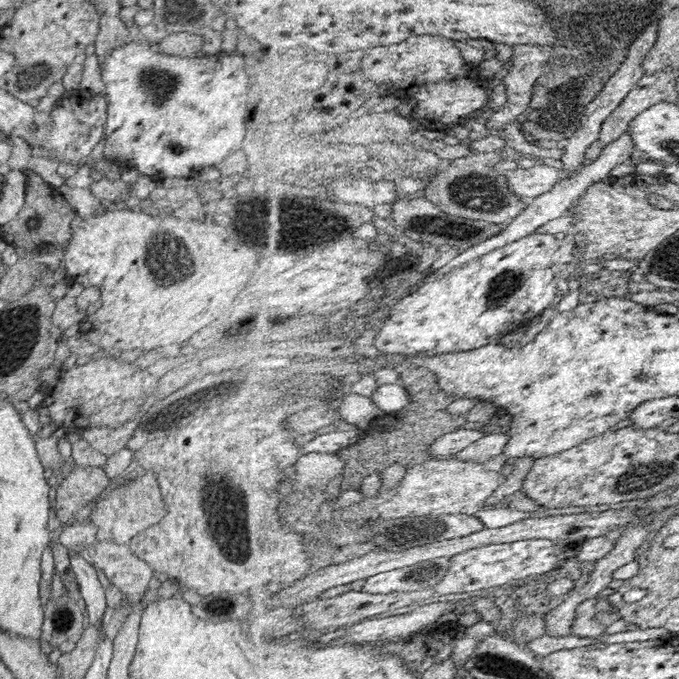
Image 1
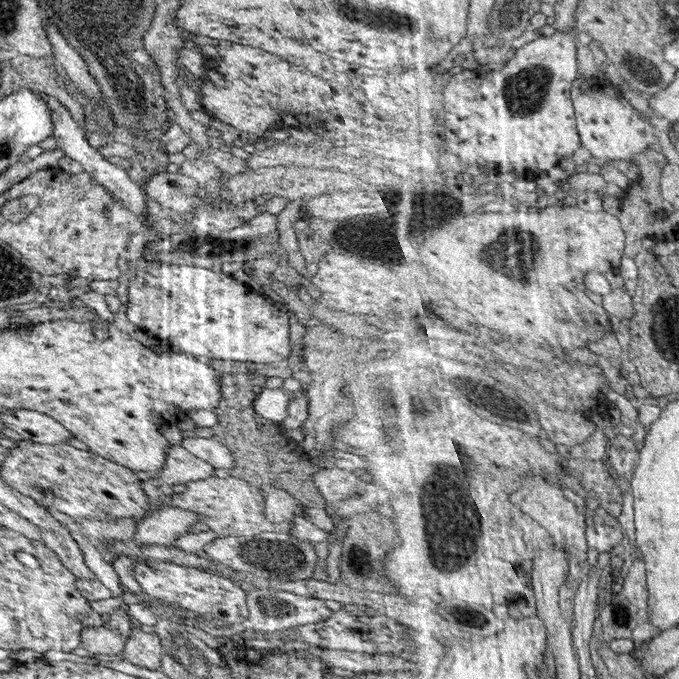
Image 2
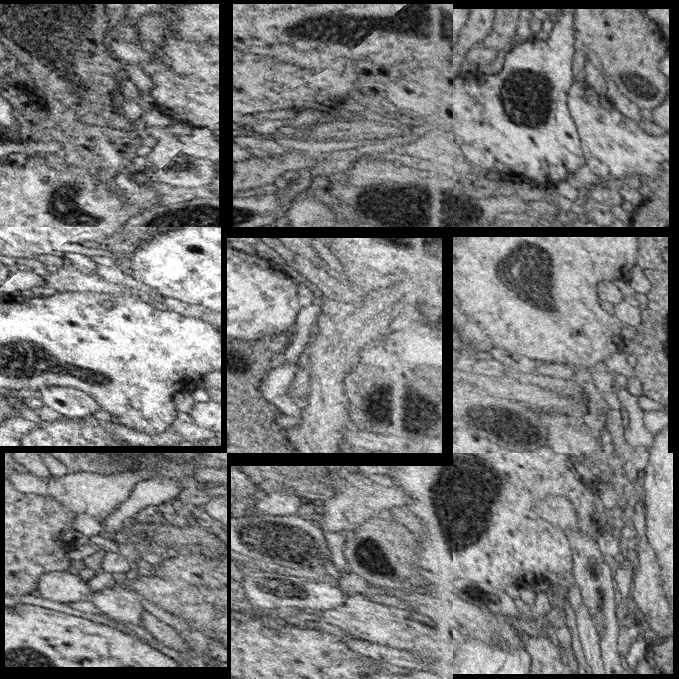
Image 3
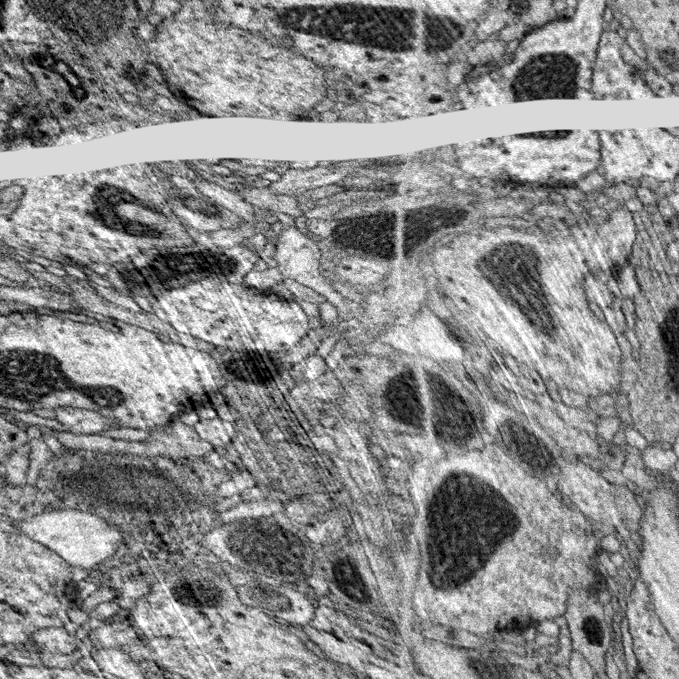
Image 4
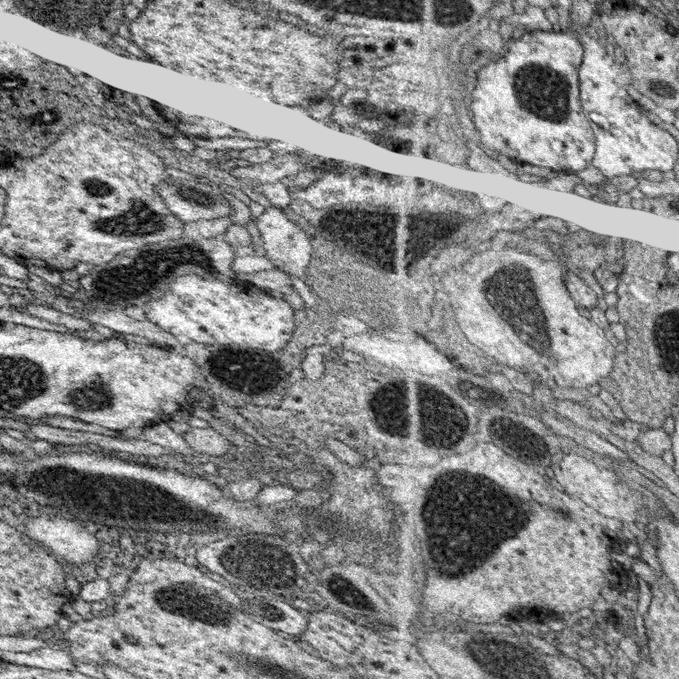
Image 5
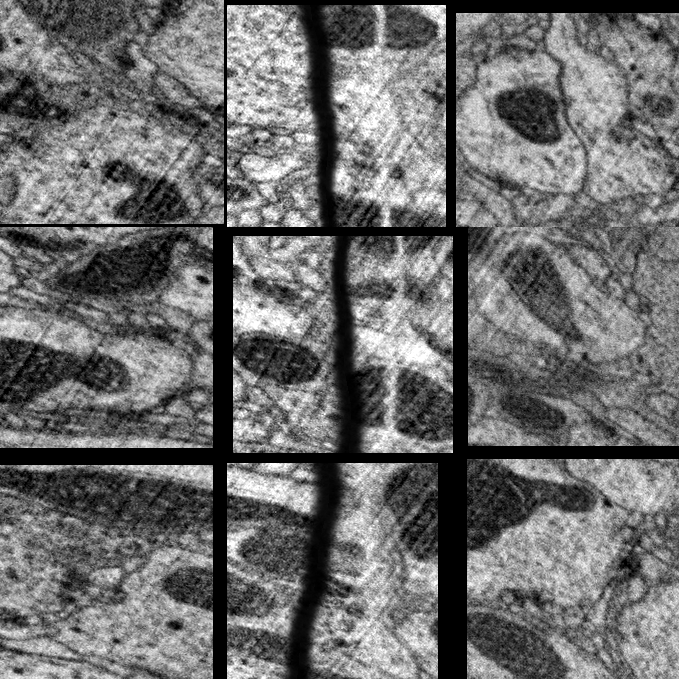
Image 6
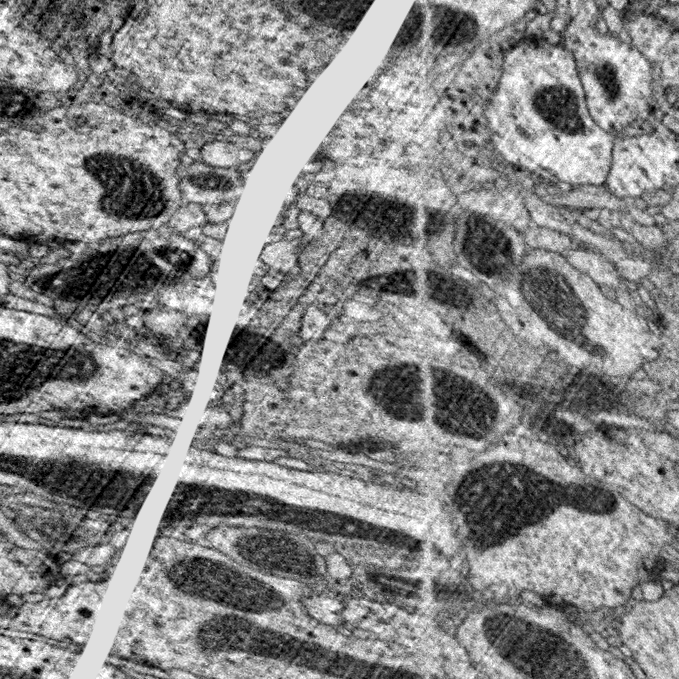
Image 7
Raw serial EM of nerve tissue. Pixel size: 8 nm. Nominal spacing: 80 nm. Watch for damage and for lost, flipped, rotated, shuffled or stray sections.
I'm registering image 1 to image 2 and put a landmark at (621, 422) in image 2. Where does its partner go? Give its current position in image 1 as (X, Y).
(52, 427)

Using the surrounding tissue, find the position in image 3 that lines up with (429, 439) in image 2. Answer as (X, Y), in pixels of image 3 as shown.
(420, 443)

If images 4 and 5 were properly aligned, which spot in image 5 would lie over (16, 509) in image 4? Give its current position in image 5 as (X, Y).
(0, 509)

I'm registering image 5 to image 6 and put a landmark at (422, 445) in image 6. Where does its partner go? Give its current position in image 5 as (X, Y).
(441, 454)

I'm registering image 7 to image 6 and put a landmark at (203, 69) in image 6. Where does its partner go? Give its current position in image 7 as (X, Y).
(168, 64)

